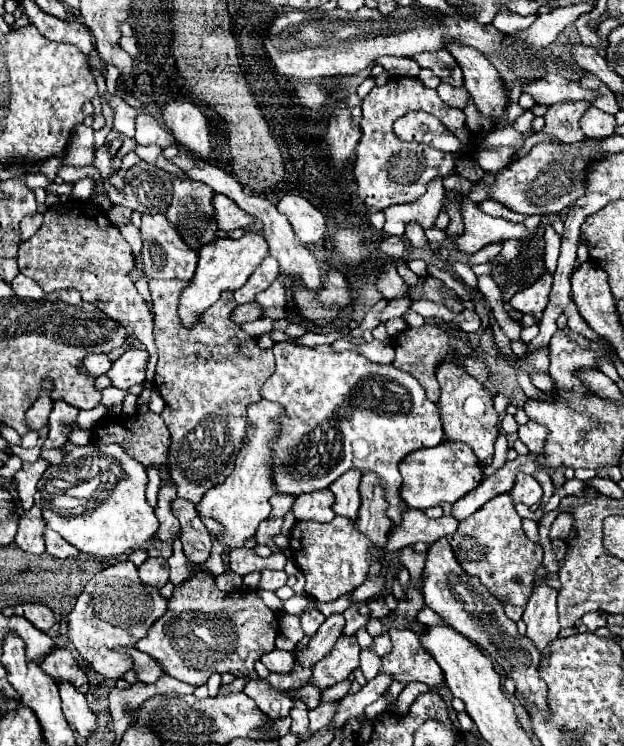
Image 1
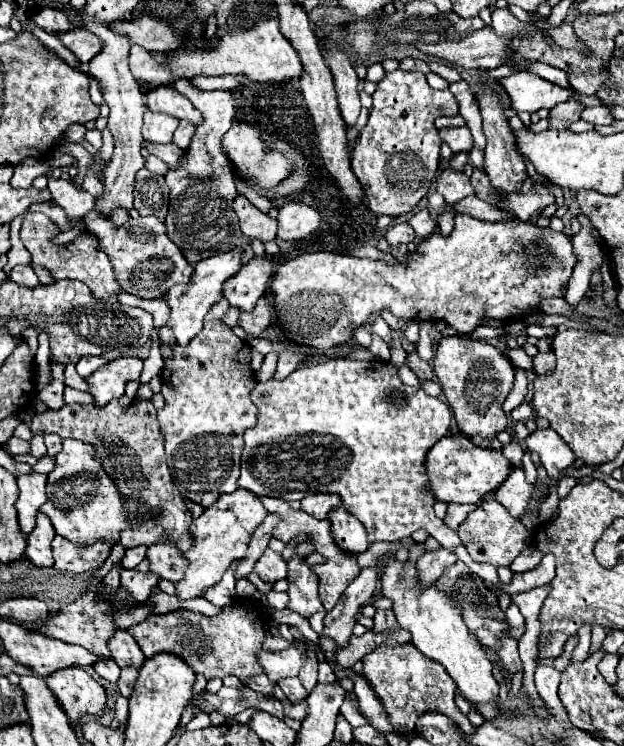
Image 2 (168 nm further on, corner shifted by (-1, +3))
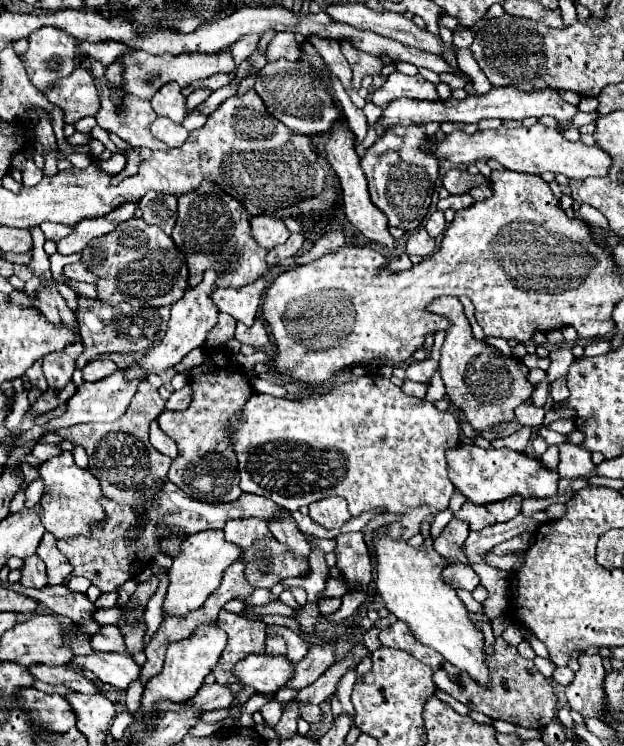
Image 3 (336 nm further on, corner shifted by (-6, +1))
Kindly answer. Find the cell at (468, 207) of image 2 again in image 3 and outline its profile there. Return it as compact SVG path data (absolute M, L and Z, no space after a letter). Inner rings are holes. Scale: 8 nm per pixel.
M460 194L460 196L448 196L446 200L440 200L438 202L438 210L448 210L448 208L452 208L452 210L464 210L464 208L468 208L468 206L472 206L474 204L474 200L472 200L472 196L468 196L468 194Z

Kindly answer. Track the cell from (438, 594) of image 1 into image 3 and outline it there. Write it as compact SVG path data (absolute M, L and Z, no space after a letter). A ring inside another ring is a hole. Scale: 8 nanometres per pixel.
M450 564L450 566L446 566L444 568L444 580L452 588L464 588L468 592L472 592L480 584L478 574L466 564Z

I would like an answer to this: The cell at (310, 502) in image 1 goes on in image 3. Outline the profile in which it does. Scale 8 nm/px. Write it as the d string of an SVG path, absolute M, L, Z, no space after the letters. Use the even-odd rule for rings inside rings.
M324 498L310 506L310 518L324 528L342 528L342 524L352 516L344 498Z

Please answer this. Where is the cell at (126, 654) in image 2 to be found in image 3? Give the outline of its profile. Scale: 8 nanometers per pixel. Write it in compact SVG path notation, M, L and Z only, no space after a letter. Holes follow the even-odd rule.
M100 626L98 632L90 636L90 644L100 652L128 652L124 650L124 638L120 638L116 626Z

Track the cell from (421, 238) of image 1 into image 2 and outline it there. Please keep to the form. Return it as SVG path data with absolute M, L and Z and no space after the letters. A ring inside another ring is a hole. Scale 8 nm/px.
M419 210L417 214L411 214L407 224L415 230L415 234L419 238L427 238L427 236L431 236L435 232L435 222L433 222L433 218L431 218L431 214L427 210Z

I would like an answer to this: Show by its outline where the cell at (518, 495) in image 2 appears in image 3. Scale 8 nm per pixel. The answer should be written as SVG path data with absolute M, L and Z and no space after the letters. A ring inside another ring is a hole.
M512 496L512 498L506 498L502 502L488 504L486 508L494 514L496 522L508 522L508 520L512 520L512 518L516 518L520 514L520 504L522 504L522 498Z

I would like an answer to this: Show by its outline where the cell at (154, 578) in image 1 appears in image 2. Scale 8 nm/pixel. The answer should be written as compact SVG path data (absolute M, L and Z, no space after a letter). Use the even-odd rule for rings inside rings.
M135 568L121 572L121 586L127 588L137 602L145 602L149 598L151 588L157 586L159 580L161 576L157 576L155 572L139 572Z

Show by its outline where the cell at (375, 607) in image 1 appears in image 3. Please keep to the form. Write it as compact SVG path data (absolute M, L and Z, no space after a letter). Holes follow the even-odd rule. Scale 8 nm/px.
M396 620L392 626L384 628L380 632L380 642L382 646L390 646L390 648L398 648L398 650L406 650L408 654L412 654L414 658L418 658L420 662L428 664L434 670L434 684L450 694L452 698L456 698L458 702L466 704L468 708L482 712L486 716L490 716L492 720L504 720L510 722L514 726L522 726L522 728L544 728L546 724L550 724L556 718L556 710L558 710L558 696L554 694L552 688L552 678L542 676L532 660L524 660L518 650L514 646L510 646L508 642L504 642L502 636L496 636L494 646L492 646L492 654L486 654L486 666L490 670L490 686L480 686L474 678L470 678L466 672L458 670L456 666L452 666L446 658L442 658L440 654L436 654L432 648L420 644L416 638L412 638L412 630L408 628L406 622Z

